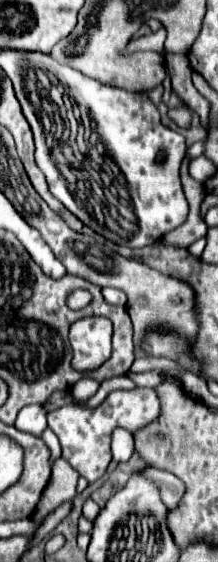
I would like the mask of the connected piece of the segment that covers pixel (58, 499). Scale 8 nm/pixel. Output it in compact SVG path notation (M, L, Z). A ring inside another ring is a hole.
M58 458L52 464L52 478L42 492L42 498L36 506L36 512L30 516L36 522L36 526L40 526L44 522L44 518L50 512L54 512L60 504L74 500L78 476L80 474L64 458Z

